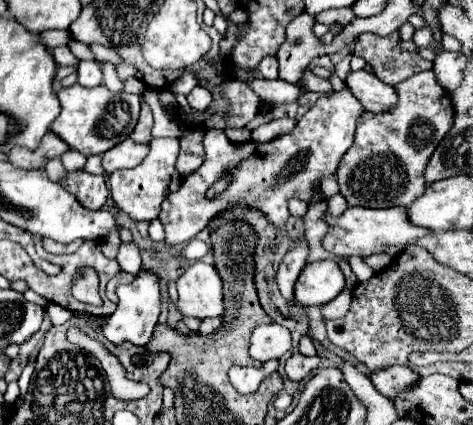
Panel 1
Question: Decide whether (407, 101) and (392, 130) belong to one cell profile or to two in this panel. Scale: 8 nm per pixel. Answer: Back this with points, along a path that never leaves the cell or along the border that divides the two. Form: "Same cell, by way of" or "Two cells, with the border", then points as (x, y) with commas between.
Same cell, by way of (404, 116)

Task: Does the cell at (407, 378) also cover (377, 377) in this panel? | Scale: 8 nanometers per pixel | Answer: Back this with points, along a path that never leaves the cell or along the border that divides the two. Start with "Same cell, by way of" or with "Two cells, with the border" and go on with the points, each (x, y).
Same cell, by way of (385, 383)

